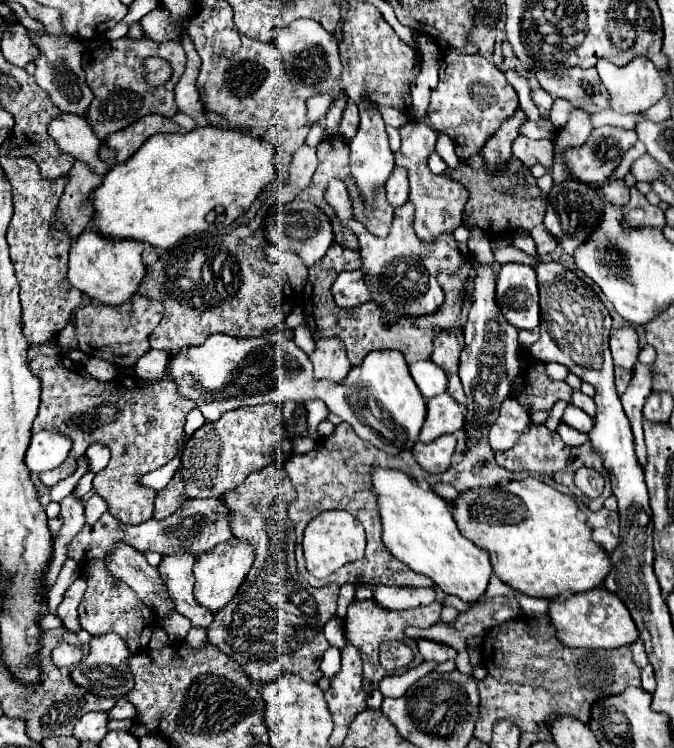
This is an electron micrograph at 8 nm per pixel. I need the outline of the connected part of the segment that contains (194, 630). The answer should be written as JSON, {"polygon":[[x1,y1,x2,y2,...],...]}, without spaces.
{"polygon":[[191,627,189,629,189,633,187,633,187,637,185,637,185,641,193,647,193,649,197,649,197,647,201,647,201,645,205,645,207,643,207,635,205,635,205,629,199,629,199,627]]}

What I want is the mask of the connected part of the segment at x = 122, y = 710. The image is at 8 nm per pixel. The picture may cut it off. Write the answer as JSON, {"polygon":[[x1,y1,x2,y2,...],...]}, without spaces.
{"polygon":[[117,696,115,706,108,712,110,719,122,720,137,715,135,707,123,696]]}

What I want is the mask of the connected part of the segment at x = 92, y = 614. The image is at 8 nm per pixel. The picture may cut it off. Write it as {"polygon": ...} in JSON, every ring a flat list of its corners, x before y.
{"polygon":[[93,559,85,563,87,573,93,573,93,579,89,579,89,587,85,593,83,603,79,605,79,621,81,627,91,635,103,635,103,633,117,633,133,653,143,653,151,639,151,629,155,625,155,615,149,607,145,607,133,591,123,587,123,583,113,583,109,575,105,575,105,567,101,567,101,559]]}

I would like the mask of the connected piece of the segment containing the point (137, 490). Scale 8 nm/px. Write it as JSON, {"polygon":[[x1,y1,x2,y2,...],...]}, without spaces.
{"polygon":[[37,355,33,361,29,361,29,369,43,383,41,407,39,407,39,415,35,417,33,423,37,423,39,429,43,429,43,431,59,431,65,437,69,437,73,441,71,453,75,457,81,457,91,443,101,443,101,445,109,447,111,461,105,469,95,475,93,489,109,503,109,513,115,515,121,523,139,525,139,523,145,523,147,519,151,519,153,501,155,501,157,493,155,493,155,489,143,487,139,483,139,479,145,473,155,471,157,467,169,463,179,453,183,437,185,437,185,429,183,429,185,417,195,407,195,403,189,399,179,399,175,395,175,387,169,379,143,381,137,375,127,375,127,377,115,377,111,381,99,381,99,379,91,377,81,363,69,361,61,355]]}

